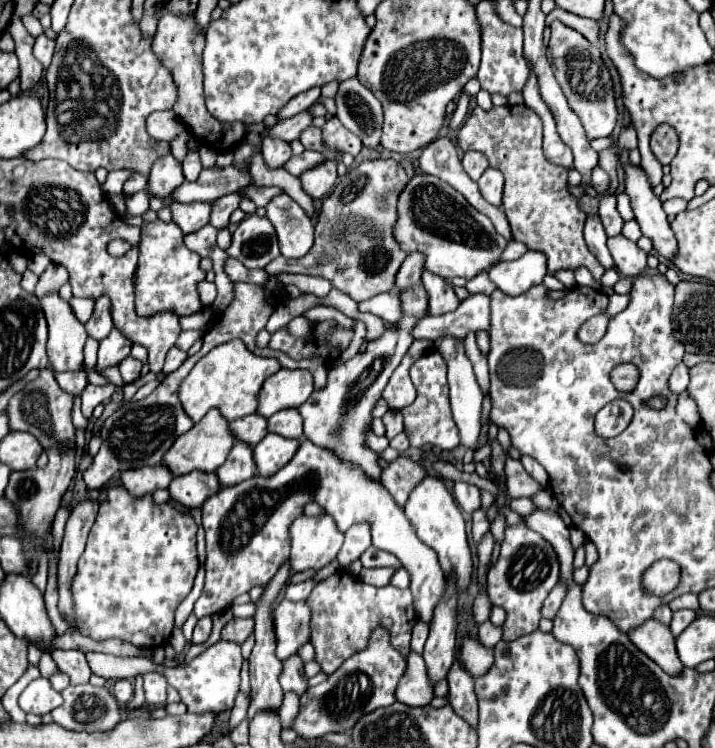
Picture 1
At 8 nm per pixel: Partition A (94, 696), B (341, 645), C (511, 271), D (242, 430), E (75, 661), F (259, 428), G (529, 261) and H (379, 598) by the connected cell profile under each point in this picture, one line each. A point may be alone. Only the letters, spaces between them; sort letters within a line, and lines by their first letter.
A
B H
C G
D F
E

